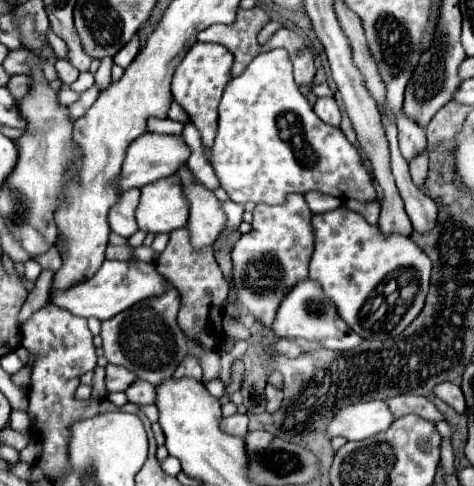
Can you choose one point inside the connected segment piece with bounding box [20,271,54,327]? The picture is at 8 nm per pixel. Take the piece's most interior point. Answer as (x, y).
(38, 297)

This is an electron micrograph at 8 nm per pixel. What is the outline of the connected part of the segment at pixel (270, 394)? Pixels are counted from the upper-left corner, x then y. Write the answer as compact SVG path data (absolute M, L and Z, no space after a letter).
M266 385L266 407L268 407L268 413L274 413L282 403L282 391L276 389L274 385Z

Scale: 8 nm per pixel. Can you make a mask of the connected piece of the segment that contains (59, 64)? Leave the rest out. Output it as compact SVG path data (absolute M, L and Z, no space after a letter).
M57 60L55 69L58 77L65 85L71 85L79 77L80 72L72 66L67 60Z

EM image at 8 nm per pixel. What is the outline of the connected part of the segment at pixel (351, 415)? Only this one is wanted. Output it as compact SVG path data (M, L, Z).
M384 401L356 403L338 411L338 415L328 425L328 435L342 435L348 441L360 441L386 431L392 423L394 415Z

